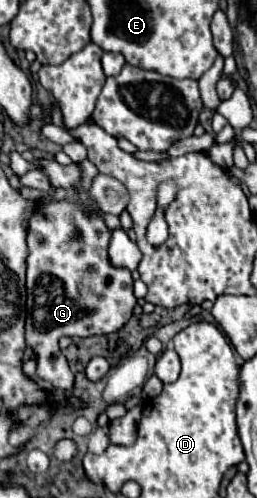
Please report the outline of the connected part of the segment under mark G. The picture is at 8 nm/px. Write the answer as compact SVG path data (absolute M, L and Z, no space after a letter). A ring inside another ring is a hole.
M41 201L29 219L27 231L27 323L25 339L37 355L37 377L59 391L71 391L75 373L69 369L57 341L63 335L107 335L121 329L133 315L137 299L133 295L133 277L129 269L111 265L107 247L111 231L97 215L87 215L73 201Z

